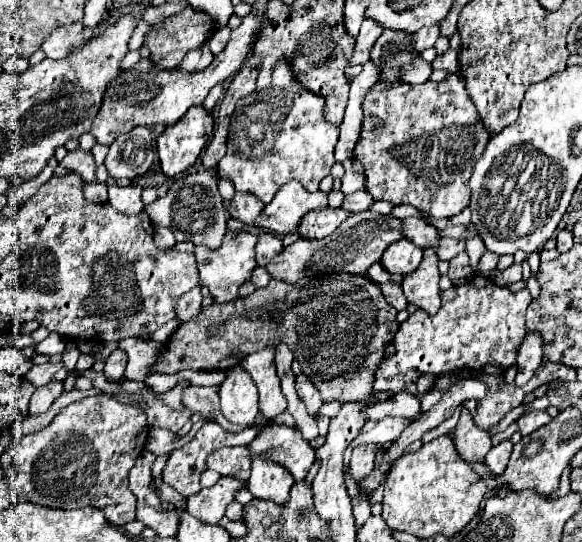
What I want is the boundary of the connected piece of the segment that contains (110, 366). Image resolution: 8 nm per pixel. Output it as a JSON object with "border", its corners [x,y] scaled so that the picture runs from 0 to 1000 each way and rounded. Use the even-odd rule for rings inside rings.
{"border":[[[201,644],[191,651],[191,659],[180,666],[180,696],[208,696],[218,677],[218,651]]]}

